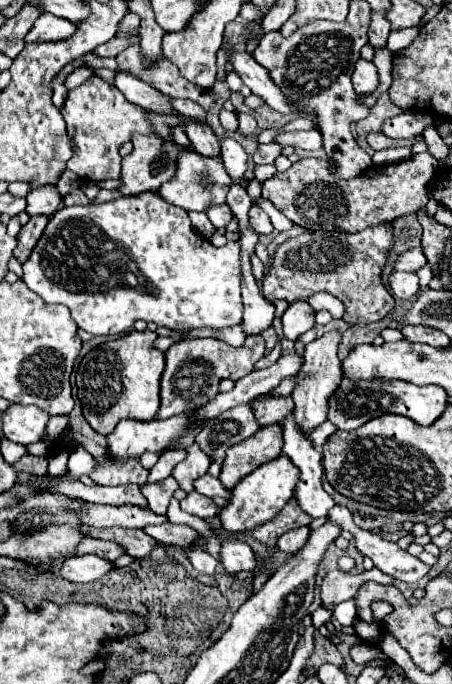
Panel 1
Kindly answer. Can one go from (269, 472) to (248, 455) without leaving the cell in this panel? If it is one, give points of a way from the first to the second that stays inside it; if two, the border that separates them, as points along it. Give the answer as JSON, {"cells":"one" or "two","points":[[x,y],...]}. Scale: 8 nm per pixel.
{"cells":"two","points":[[230,490],[246,475],[252,473],[254,469],[283,454]]}

